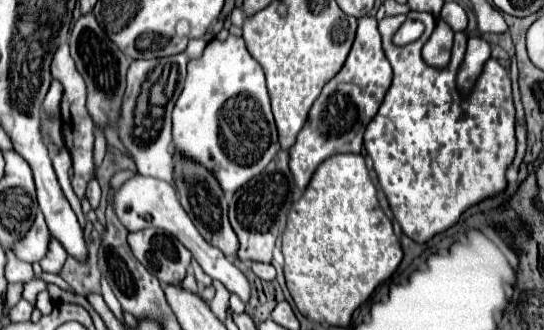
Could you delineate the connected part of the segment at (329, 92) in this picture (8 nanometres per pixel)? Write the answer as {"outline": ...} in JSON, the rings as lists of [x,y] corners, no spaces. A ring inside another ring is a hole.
{"outline":[[[361,17],[357,37],[343,69],[323,87],[319,99],[309,111],[309,119],[301,129],[297,143],[289,149],[291,173],[297,187],[305,189],[315,169],[331,155],[361,153],[363,131],[375,117],[387,89],[391,85],[391,65],[383,53],[375,17]]]}

